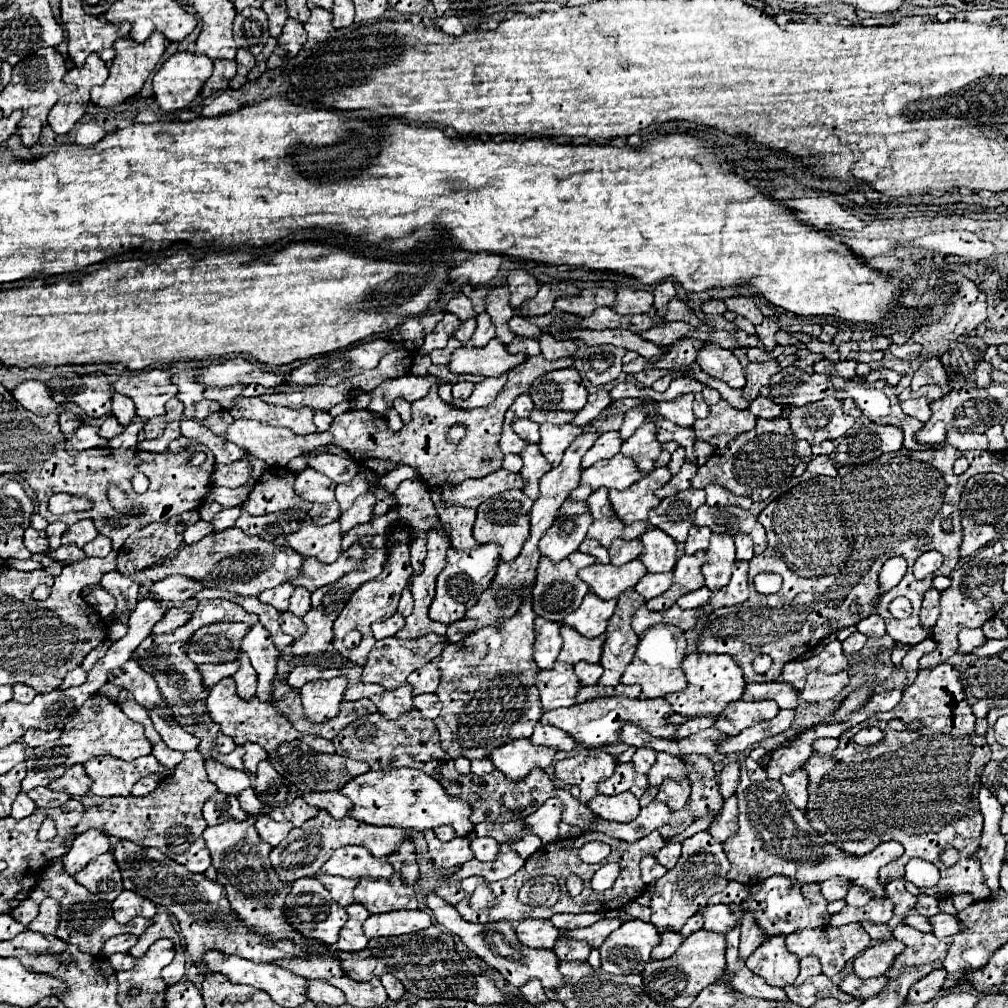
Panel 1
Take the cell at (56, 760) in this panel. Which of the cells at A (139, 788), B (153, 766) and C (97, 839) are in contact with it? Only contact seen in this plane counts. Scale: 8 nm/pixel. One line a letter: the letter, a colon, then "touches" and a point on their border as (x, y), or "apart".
A: apart
B: touches (117, 757)
C: apart

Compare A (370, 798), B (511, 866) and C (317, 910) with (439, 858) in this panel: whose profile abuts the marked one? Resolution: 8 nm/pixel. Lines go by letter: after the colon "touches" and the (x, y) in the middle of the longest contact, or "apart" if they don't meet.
A: touches (462, 837)
B: touches (466, 861)
C: apart

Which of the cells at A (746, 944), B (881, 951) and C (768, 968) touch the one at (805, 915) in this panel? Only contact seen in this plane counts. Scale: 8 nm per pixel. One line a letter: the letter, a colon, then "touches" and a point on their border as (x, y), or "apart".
A: touches (756, 922)
B: apart
C: touches (776, 935)

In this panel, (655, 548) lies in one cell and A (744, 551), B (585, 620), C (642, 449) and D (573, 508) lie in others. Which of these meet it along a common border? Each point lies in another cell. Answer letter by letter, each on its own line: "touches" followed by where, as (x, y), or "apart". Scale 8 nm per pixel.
A: apart
B: apart
C: apart
D: apart

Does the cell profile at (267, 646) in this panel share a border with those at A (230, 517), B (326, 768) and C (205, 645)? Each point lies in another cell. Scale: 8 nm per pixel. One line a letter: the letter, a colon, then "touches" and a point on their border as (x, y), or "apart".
A: apart
B: touches (263, 700)
C: touches (243, 638)

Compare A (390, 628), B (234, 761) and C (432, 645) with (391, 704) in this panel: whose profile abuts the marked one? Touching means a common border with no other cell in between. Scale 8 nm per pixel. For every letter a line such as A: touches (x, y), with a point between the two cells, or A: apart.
A: apart
B: apart
C: touches (395, 689)

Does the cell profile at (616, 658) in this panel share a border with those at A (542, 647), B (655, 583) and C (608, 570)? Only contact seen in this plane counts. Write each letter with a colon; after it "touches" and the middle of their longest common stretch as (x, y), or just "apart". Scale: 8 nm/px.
A: apart
B: touches (640, 594)
C: touches (624, 591)

